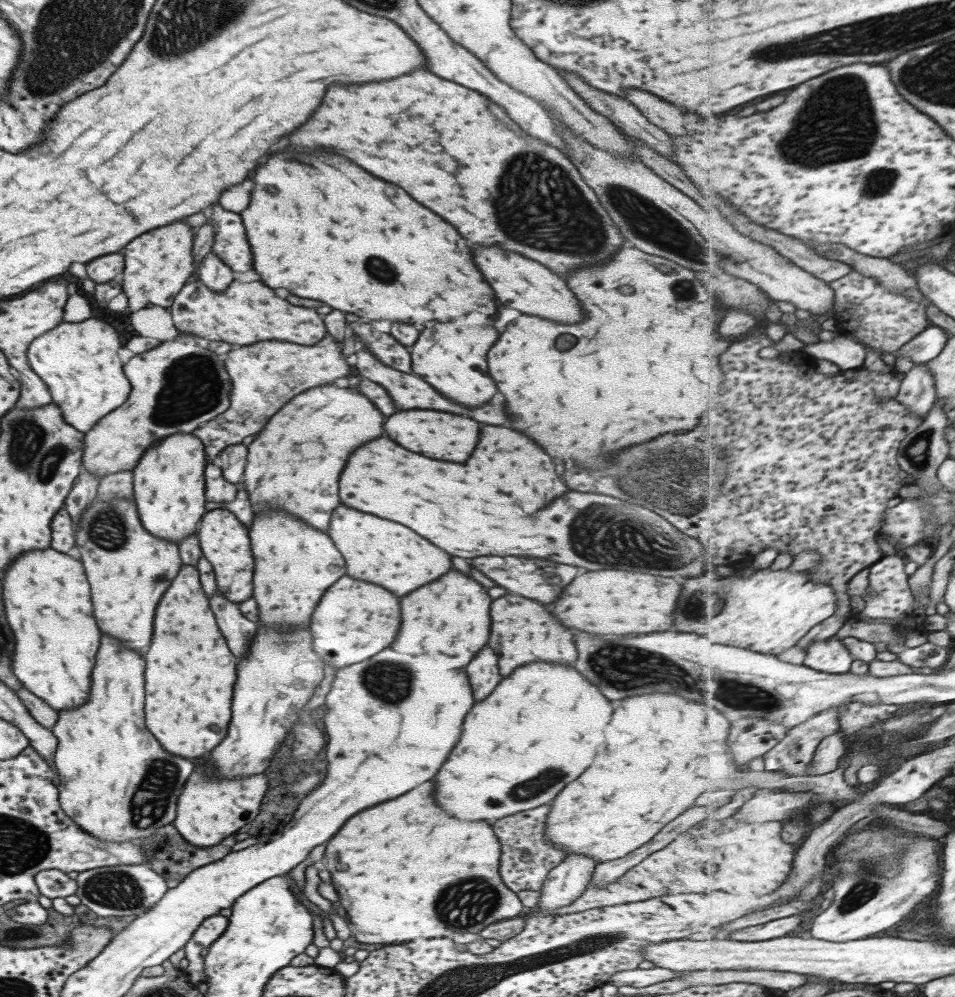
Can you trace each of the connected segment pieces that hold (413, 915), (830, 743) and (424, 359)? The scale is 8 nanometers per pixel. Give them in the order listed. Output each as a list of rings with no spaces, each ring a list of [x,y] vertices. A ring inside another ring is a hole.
[[[427,780],[425,784],[405,792],[403,796],[397,796],[395,800],[389,802],[381,802],[375,804],[373,808],[367,808],[365,812],[359,812],[357,816],[351,816],[343,828],[330,838],[326,844],[321,858],[324,867],[329,871],[331,877],[330,883],[333,885],[340,906],[348,916],[349,922],[353,925],[353,936],[357,944],[382,946],[391,946],[393,944],[401,944],[409,942],[409,940],[427,938],[450,938],[451,932],[475,932],[499,922],[499,920],[509,920],[515,917],[521,917],[525,913],[524,907],[519,902],[516,894],[509,891],[501,881],[498,874],[498,864],[500,857],[500,844],[495,836],[491,826],[485,820],[477,820],[477,822],[463,822],[457,820],[455,816],[447,816],[447,812],[441,812],[441,808],[435,806],[433,802],[433,782]]]
[[[834,732],[824,737],[817,752],[814,761],[810,765],[811,776],[824,775],[839,768],[839,758],[845,756],[845,734],[843,732]]]
[[[493,300],[483,306],[473,304],[469,314],[457,316],[449,322],[433,322],[417,332],[413,326],[402,322],[392,322],[389,334],[409,349],[411,370],[413,374],[421,376],[427,384],[431,384],[441,396],[463,404],[463,406],[481,406],[485,404],[497,390],[493,380],[487,374],[485,356],[489,346],[497,340],[497,331],[493,324],[498,319],[498,307]]]

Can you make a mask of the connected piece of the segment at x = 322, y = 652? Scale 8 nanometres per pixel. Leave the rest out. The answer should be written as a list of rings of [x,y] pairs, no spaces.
[[[341,576],[321,596],[308,627],[312,636],[311,646],[321,657],[323,666],[341,669],[376,655],[393,642],[399,630],[399,602],[381,586]]]

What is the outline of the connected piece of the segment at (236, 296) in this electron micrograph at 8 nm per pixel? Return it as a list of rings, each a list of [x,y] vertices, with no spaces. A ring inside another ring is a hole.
[[[199,279],[185,283],[169,307],[173,326],[203,342],[221,341],[247,346],[262,340],[282,340],[300,345],[314,345],[326,333],[322,315],[314,309],[293,306],[273,294],[261,282],[232,281],[221,291],[210,291]]]

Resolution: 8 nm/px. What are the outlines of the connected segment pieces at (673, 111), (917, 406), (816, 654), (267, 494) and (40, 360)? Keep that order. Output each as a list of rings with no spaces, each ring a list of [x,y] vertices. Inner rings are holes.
[[[625,88],[625,98],[633,104],[651,124],[657,124],[669,136],[685,136],[683,130],[683,114],[679,108],[667,104],[665,100],[645,92]]]
[[[917,363],[908,373],[903,375],[902,387],[896,400],[908,406],[909,410],[911,410],[917,418],[923,418],[923,420],[927,418],[937,401],[936,380],[933,373],[928,369],[928,363]]]
[[[837,635],[812,642],[806,652],[803,664],[817,669],[817,672],[847,674],[852,669],[854,656],[845,646],[843,639]]]
[[[333,383],[316,386],[293,396],[277,414],[269,418],[257,438],[247,446],[247,464],[243,484],[251,500],[253,510],[283,508],[289,514],[305,520],[309,526],[327,532],[331,510],[339,504],[337,478],[345,466],[347,456],[361,444],[381,436],[381,414],[379,410],[359,392],[357,388],[339,388]]]
[[[97,318],[61,322],[29,343],[28,365],[47,385],[53,404],[61,410],[63,422],[77,432],[85,434],[127,399],[130,382],[121,372],[122,364],[115,354],[119,348],[119,336],[113,326]]]

